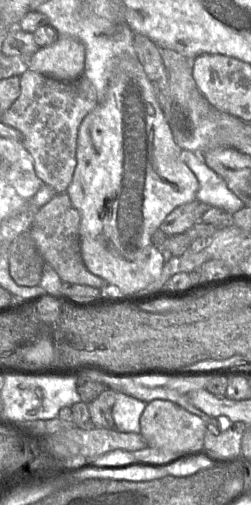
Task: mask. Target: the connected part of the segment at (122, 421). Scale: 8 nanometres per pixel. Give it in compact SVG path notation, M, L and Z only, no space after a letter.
M116 392L112 408L115 429L125 433L140 433L140 417L147 403Z

